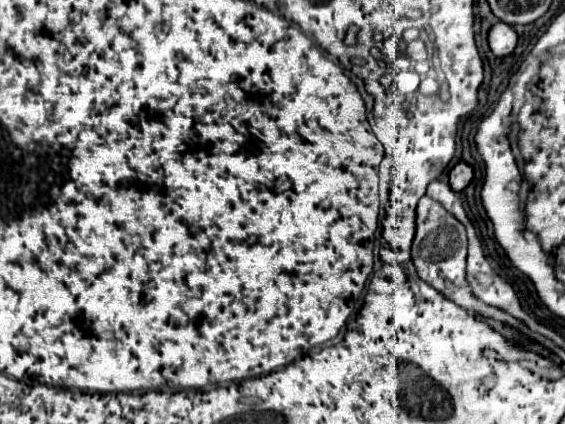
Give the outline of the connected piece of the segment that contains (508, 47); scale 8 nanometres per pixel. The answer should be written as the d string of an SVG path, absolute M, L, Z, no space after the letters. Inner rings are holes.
M497 23L489 31L489 47L497 57L511 55L517 47L517 41L519 41L519 37L517 37L515 29L507 23Z

